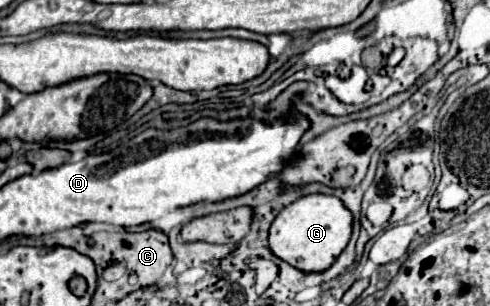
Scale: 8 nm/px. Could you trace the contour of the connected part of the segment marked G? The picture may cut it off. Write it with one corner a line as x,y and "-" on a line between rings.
307,195
287,205
269,229
269,249
275,257
303,273
319,273
329,269
351,237
351,213
341,199
333,195

